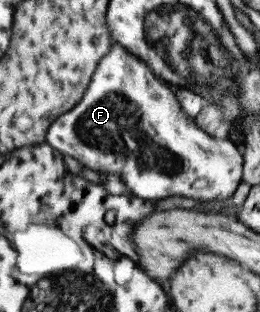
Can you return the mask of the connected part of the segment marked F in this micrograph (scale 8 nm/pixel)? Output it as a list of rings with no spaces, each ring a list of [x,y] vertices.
[[[112,42],[111,49],[99,59],[79,104],[51,122],[44,143],[62,155],[67,154],[77,159],[81,166],[89,170],[121,178],[128,192],[143,200],[184,196],[212,202],[230,198],[242,182],[241,152],[228,139],[217,139],[204,134],[195,125],[195,118],[183,112],[172,88],[152,74],[145,61],[129,53],[119,43]]]

